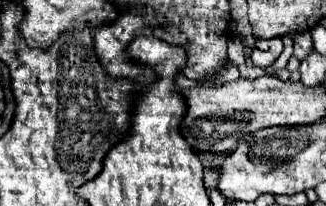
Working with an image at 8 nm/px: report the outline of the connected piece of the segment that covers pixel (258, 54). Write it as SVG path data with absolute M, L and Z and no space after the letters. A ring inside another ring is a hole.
M274 37L274 39L256 39L256 45L252 49L252 65L254 67L268 67L272 65L280 53L282 53L284 45L282 45L282 39L280 37Z

